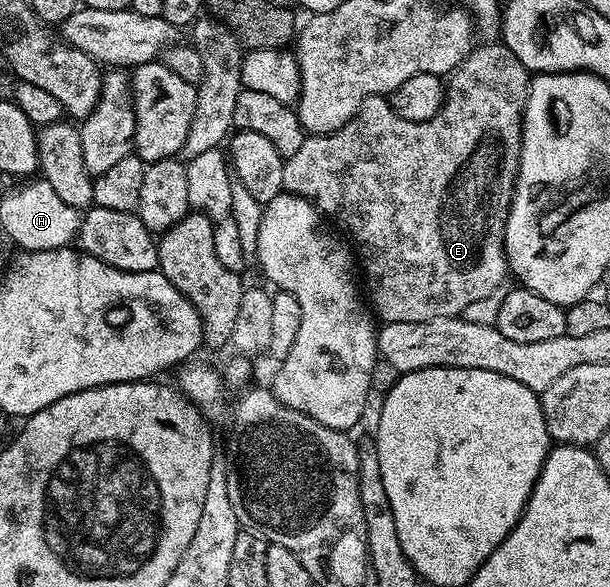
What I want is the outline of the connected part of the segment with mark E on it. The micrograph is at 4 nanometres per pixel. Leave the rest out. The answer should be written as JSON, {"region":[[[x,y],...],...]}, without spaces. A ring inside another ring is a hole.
{"region":[[[495,41],[486,43],[483,47],[475,46],[449,76],[446,100],[442,102],[436,117],[428,121],[404,121],[404,117],[394,112],[389,98],[373,95],[362,102],[358,112],[339,131],[334,131],[331,135],[307,134],[300,150],[284,160],[283,188],[289,194],[310,200],[327,220],[335,219],[354,238],[353,246],[360,260],[360,271],[366,274],[366,287],[370,290],[368,303],[373,314],[382,323],[453,319],[461,316],[462,311],[468,309],[468,305],[480,301],[480,297],[488,297],[507,282],[506,218],[510,213],[510,202],[514,199],[514,187],[518,181],[518,163],[522,153],[522,115],[526,111],[531,78],[531,72],[526,70],[520,57],[516,57],[516,53],[512,53],[512,49],[508,49],[505,43]]]}

